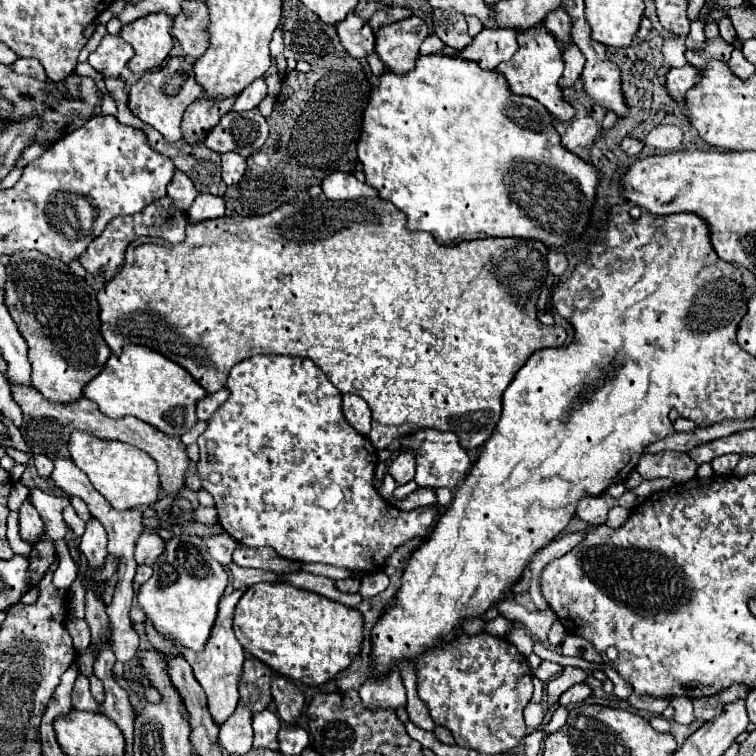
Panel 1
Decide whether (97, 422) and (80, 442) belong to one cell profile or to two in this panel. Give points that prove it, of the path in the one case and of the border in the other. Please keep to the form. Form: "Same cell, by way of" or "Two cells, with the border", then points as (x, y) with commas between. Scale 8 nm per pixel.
Two cells, with the border (65, 449), (71, 433), (81, 430), (103, 441), (120, 441), (140, 449), (149, 457), (152, 457), (152, 460), (155, 460), (158, 474)

